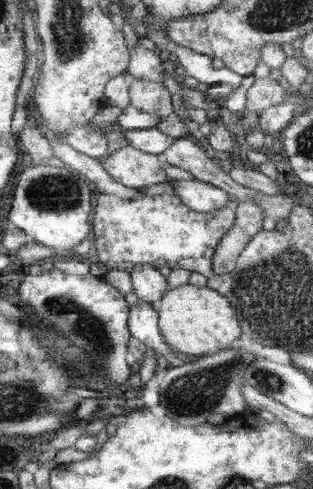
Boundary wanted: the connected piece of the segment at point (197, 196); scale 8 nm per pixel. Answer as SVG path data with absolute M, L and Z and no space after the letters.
M194 179L193 181L168 181L173 187L175 195L183 200L194 211L205 214L215 214L223 210L225 206L233 199L227 191L210 185L206 182Z

